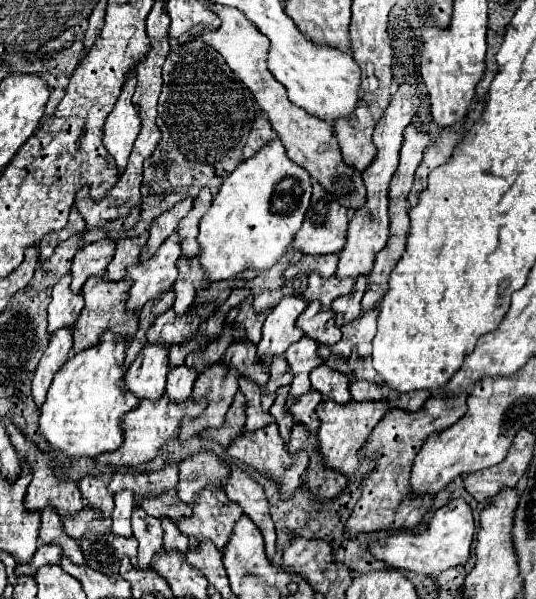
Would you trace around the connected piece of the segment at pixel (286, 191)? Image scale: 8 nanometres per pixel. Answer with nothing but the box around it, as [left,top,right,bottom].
[196,140,312,282]

